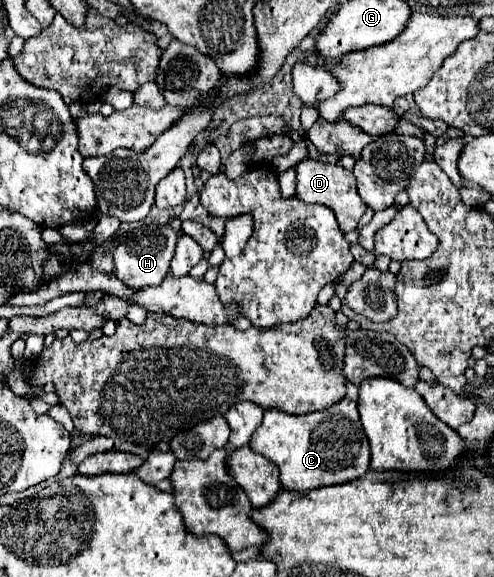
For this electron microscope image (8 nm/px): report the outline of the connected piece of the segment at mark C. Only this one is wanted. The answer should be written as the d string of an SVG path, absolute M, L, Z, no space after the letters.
M343 398L327 410L303 416L265 410L263 422L251 436L249 446L253 452L277 464L279 484L283 490L291 492L309 492L321 486L351 482L363 476L371 462L367 436L359 420L357 404L351 398Z

